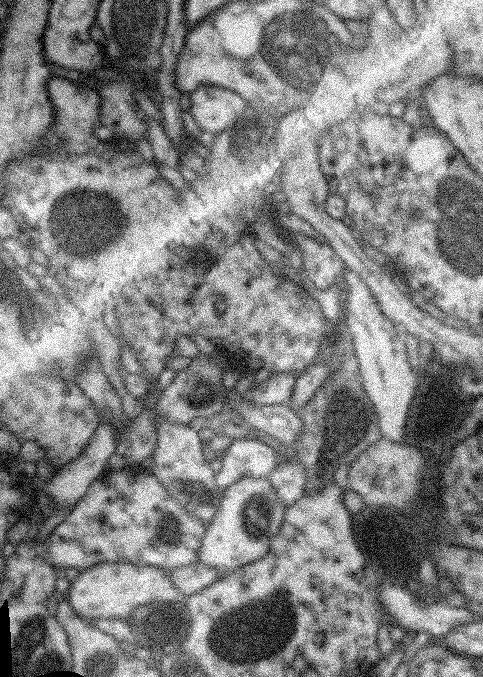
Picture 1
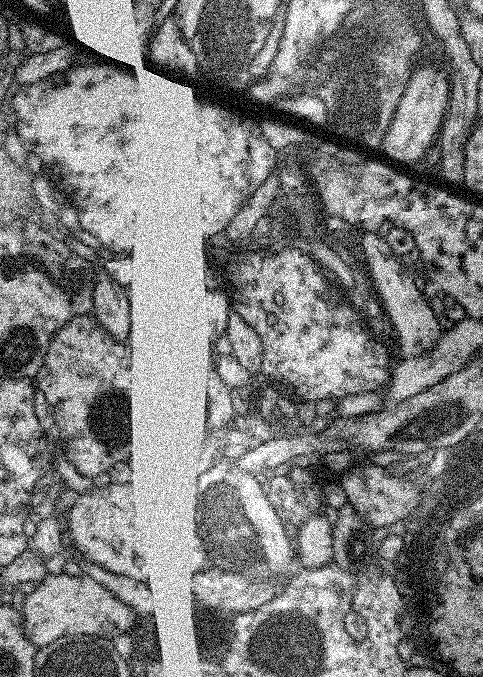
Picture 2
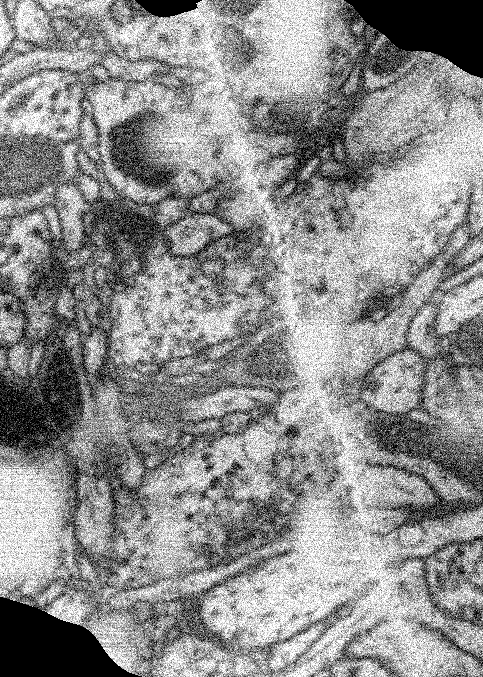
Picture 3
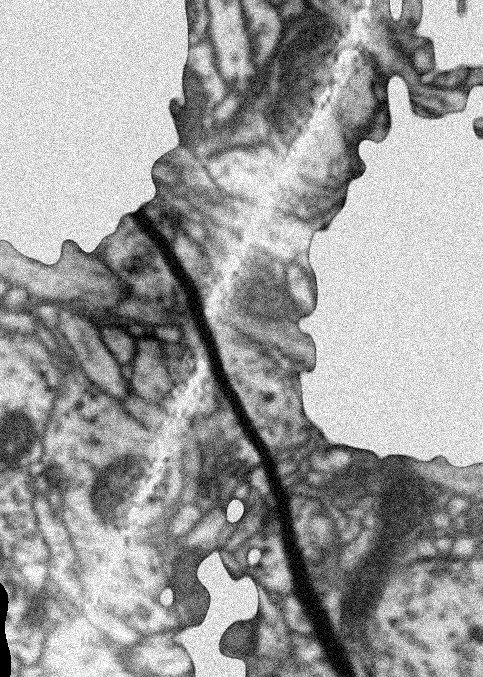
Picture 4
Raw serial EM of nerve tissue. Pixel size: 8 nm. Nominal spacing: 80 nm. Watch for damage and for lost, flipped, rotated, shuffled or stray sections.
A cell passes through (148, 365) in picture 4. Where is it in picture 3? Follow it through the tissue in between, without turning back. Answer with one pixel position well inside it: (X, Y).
(242, 209)

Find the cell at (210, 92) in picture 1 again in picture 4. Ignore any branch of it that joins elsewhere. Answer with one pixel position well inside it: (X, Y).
(255, 174)

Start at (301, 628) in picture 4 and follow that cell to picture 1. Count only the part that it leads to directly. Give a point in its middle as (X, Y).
(288, 478)

